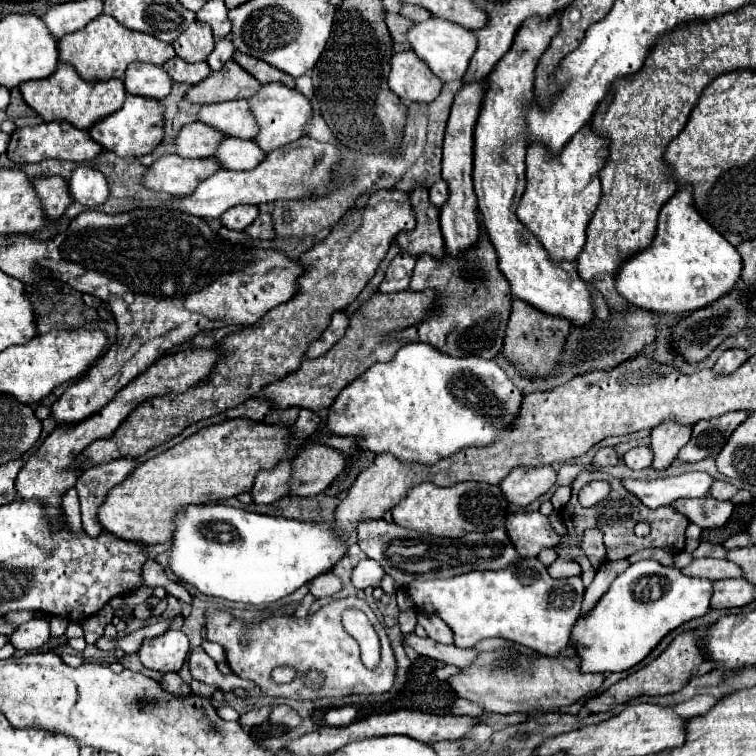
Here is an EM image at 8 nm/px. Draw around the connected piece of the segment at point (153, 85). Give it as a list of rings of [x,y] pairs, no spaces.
[[[131,63],[125,73],[125,89],[131,95],[157,99],[161,101],[171,93],[173,79],[167,75],[163,67],[151,63]]]

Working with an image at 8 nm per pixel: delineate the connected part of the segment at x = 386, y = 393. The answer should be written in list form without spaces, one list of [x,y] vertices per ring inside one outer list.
[[[409,343],[403,345],[391,361],[371,365],[337,395],[327,411],[327,429],[341,437],[353,437],[361,449],[391,453],[403,463],[433,465],[465,447],[487,447],[495,443],[499,431],[505,431],[515,423],[521,399],[521,391],[493,359],[451,357],[427,343]]]

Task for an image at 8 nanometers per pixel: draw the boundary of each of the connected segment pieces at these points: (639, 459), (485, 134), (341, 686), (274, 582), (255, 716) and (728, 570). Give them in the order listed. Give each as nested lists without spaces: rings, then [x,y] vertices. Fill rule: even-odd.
[[[639,445],[639,447],[629,449],[629,451],[625,453],[623,461],[625,461],[625,465],[627,465],[629,469],[645,469],[645,467],[651,465],[651,461],[653,461],[653,453],[651,453],[649,447]]]
[[[553,15],[545,23],[541,19],[525,21],[525,27],[521,27],[517,31],[511,49],[501,57],[501,61],[489,73],[485,105],[481,107],[481,119],[477,119],[477,129],[475,129],[473,181],[475,181],[477,199],[479,199],[481,221],[483,221],[483,227],[487,231],[489,239],[491,239],[491,245],[497,251],[499,271],[507,277],[509,287],[511,287],[511,295],[521,299],[521,301],[525,301],[525,303],[529,303],[531,307],[535,307],[537,311],[541,311],[545,315],[561,317],[561,319],[567,319],[569,323],[581,327],[581,325],[587,325],[595,317],[595,305],[593,305],[591,291],[589,291],[587,283],[579,277],[579,273],[575,269],[575,263],[569,263],[569,261],[551,263],[547,253],[543,251],[543,247],[537,243],[537,239],[533,239],[533,235],[527,231],[527,227],[515,215],[519,199],[521,199],[521,195],[525,191],[525,153],[527,153],[527,145],[525,145],[525,115],[523,115],[523,107],[529,101],[531,91],[533,91],[533,77],[535,77],[533,73],[535,73],[537,61],[543,55],[543,51],[547,49],[551,37],[557,33],[557,23],[559,23],[557,15]]]
[[[357,597],[337,599],[325,605],[323,609],[319,609],[315,615],[309,615],[307,619],[271,617],[263,623],[257,623],[251,627],[251,641],[247,649],[243,649],[239,643],[245,629],[243,621],[219,609],[207,609],[205,615],[207,615],[207,641],[215,641],[223,645],[231,671],[243,679],[255,681],[261,687],[263,695],[289,697],[299,701],[313,701],[321,697],[347,697],[347,695],[381,695],[387,693],[395,683],[397,659],[391,649],[391,641],[387,639],[383,625],[377,621],[375,613],[363,599]],[[349,607],[361,609],[373,623],[375,631],[379,633],[381,663],[375,671],[369,671],[361,663],[357,641],[351,639],[351,635],[343,629],[341,613]],[[279,665],[287,665],[295,669],[295,679],[291,683],[275,685],[271,681],[271,671]]]
[[[185,505],[173,517],[169,567],[199,593],[251,605],[269,605],[317,575],[331,571],[345,555],[333,527],[257,515],[231,505]]]
[[[271,707],[251,709],[251,711],[247,711],[245,715],[241,715],[239,723],[241,723],[243,727],[253,727],[253,725],[261,725],[263,721],[267,721],[267,717],[269,717],[269,711],[271,711]]]
[[[693,559],[693,563],[683,569],[683,573],[693,577],[707,577],[711,581],[727,577],[743,577],[741,567],[737,567],[727,559]]]

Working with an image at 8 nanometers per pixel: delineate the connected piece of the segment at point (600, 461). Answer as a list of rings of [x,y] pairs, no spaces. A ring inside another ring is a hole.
[[[603,447],[603,449],[597,451],[597,455],[595,455],[591,465],[595,469],[599,469],[599,467],[607,467],[607,465],[617,465],[617,463],[619,463],[619,459],[617,459],[615,447]]]

